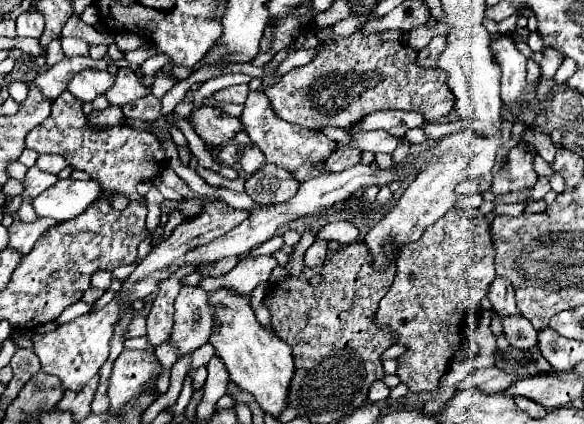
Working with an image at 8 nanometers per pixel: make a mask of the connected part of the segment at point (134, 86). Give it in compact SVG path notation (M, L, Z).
M120 67L120 71L116 73L114 87L110 87L110 91L106 91L106 99L116 107L124 107L124 105L128 105L128 103L132 103L136 99L148 97L150 91L152 89L142 85L132 69Z

